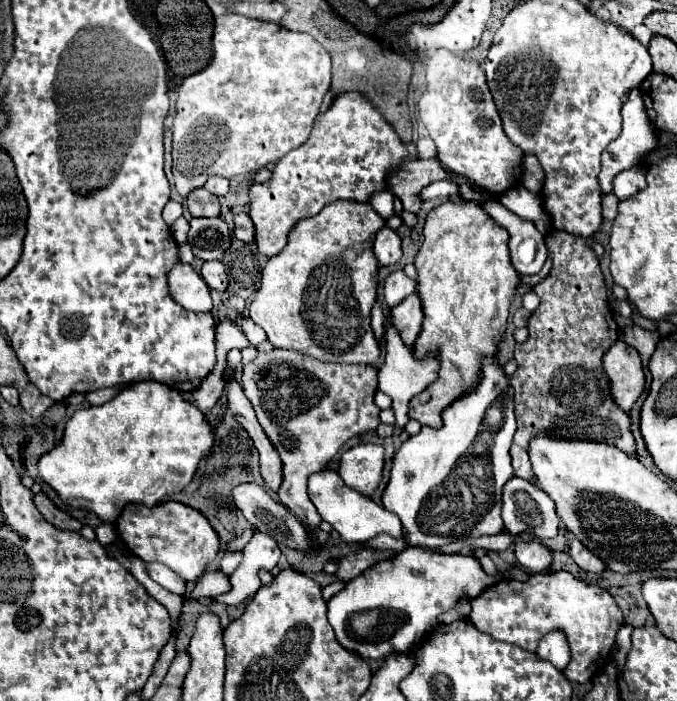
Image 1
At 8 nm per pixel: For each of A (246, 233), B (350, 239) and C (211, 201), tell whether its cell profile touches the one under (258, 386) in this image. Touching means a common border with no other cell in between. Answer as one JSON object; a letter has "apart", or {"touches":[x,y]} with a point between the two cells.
{"A":"apart","B":{"touches":[323,360]},"C":"apart"}

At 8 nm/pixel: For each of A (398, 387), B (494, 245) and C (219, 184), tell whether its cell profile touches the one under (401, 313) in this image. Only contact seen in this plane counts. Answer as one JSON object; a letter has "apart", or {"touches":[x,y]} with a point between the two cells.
{"A":{"touches":[399,332]},"B":{"touches":[423,314]},"C":"apart"}

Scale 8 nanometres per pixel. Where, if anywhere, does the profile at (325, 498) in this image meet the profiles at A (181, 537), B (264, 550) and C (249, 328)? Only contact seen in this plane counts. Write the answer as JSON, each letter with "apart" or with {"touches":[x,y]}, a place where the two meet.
{"A":"apart","B":"apart","C":"apart"}

